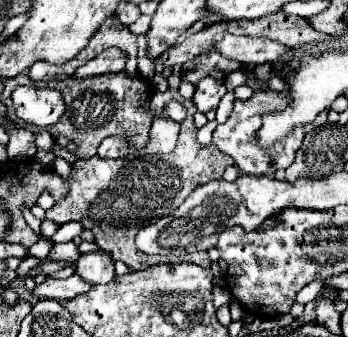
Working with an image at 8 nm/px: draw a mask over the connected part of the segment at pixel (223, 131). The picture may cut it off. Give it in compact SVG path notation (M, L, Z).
M257 90L257 92L253 92L253 96L251 96L249 100L245 100L245 102L235 100L235 102L233 102L233 112L231 112L229 120L227 120L225 124L219 124L217 130L213 132L213 144L215 144L221 152L229 154L229 156L235 160L235 164L243 170L243 174L249 174L249 176L271 176L271 174L275 174L279 168L289 168L289 166L293 164L293 158L295 158L297 148L299 148L301 142L303 142L303 136L305 136L307 132L311 132L313 128L323 126L323 124L327 122L327 112L319 114L319 118L317 118L315 122L311 122L311 124L297 126L297 128L285 138L285 144L281 142L281 144L273 146L271 150L261 150L261 148L257 146L257 138L255 138L255 132L261 128L261 116L263 116L265 112L271 112L271 110L281 110L281 108L285 108L287 104L289 104L287 94L283 94L283 92L273 92L273 90Z

